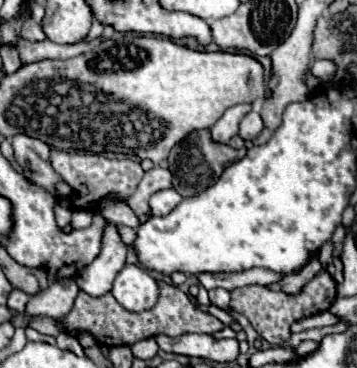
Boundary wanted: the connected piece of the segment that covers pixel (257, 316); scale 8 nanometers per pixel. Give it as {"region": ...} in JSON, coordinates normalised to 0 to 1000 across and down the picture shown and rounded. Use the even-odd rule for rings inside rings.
{"region":[[[902,734],[835,799],[762,793],[745,777],[683,777],[683,783],[650,788],[644,804],[650,804],[644,832],[655,832],[655,848],[683,853],[739,924],[751,924],[768,940],[790,940],[812,918],[812,880],[818,875],[896,853],[930,832],[930,821],[941,810],[941,766],[913,734]]]}

